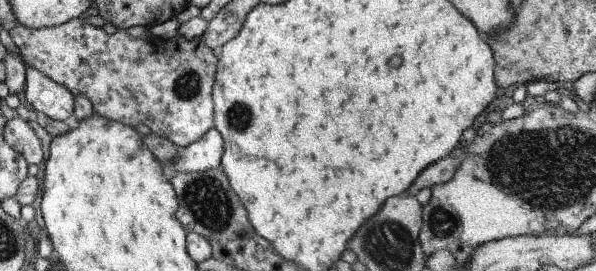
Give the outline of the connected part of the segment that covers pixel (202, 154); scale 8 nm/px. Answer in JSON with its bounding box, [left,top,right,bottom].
[162,126,223,173]

